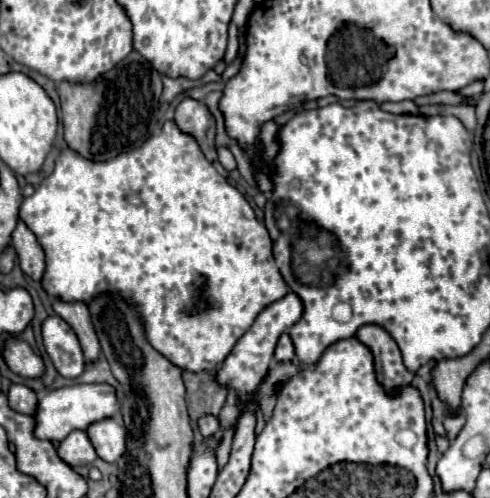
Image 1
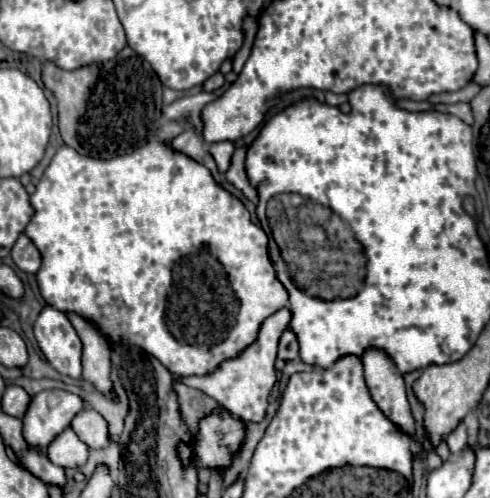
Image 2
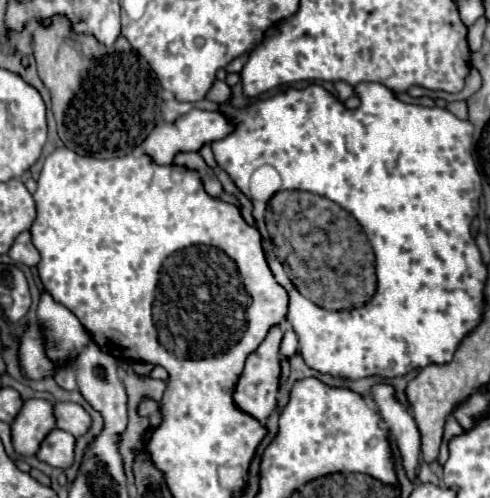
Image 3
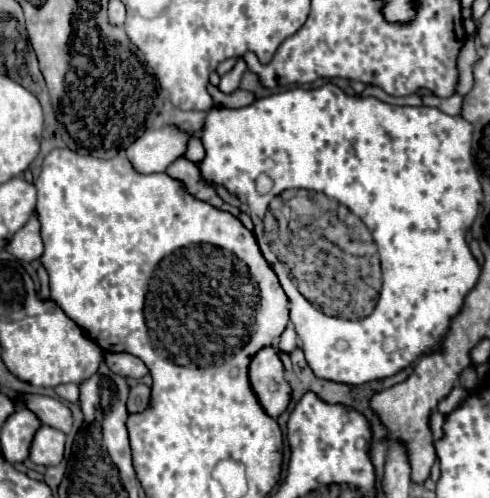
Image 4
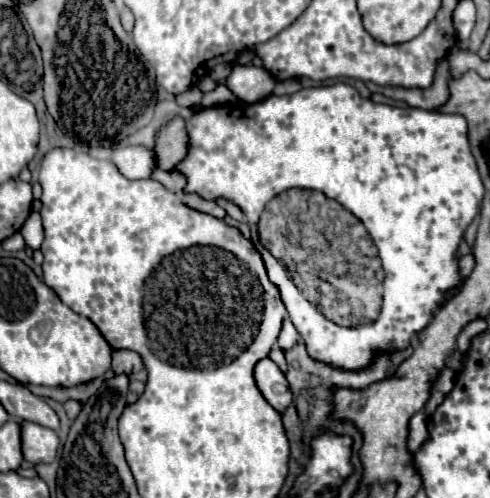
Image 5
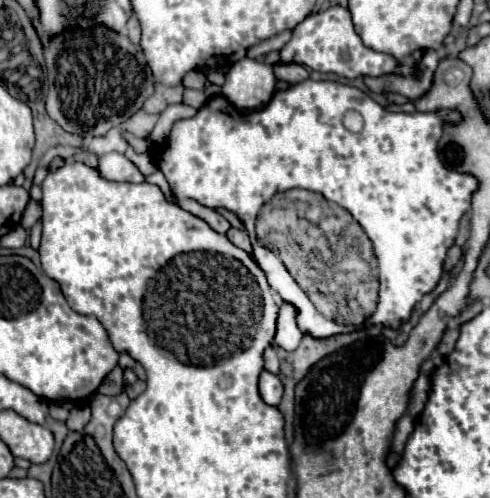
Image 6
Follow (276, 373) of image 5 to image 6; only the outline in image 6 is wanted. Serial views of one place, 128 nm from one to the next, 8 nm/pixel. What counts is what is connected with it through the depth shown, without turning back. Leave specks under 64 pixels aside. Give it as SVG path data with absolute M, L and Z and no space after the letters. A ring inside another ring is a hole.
M262 370L262 374L260 374L260 396L270 406L276 406L280 402L280 398L282 398L282 384L280 384L278 376Z

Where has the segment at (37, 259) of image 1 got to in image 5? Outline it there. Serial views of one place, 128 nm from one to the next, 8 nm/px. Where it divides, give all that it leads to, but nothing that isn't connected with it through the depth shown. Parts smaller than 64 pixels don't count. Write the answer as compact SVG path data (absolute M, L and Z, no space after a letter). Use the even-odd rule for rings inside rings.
M32 212L32 214L28 216L28 220L24 222L24 226L22 226L20 232L22 232L22 236L24 236L24 240L26 240L26 244L28 244L30 248L40 248L42 238L44 238L40 214L38 214L38 212Z

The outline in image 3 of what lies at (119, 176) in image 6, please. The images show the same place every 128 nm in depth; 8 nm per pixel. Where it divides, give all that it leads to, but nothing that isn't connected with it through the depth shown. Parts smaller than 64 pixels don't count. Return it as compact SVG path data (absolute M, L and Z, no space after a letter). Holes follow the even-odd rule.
M190 110L188 114L180 116L174 122L160 122L150 134L148 140L144 140L142 150L152 158L154 164L168 166L172 164L176 152L196 152L204 144L210 144L214 140L224 138L228 132L232 132L232 126L226 122L226 118L220 112L204 112L204 110Z

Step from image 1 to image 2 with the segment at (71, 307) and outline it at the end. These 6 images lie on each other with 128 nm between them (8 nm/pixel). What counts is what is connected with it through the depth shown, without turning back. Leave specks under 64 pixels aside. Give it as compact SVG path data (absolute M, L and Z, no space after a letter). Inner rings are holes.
M68 314L72 326L76 328L84 350L82 350L82 378L90 382L100 394L104 394L110 400L118 400L114 392L114 384L110 380L112 372L112 360L110 360L110 346L106 338L100 334L100 330L84 320L78 314Z

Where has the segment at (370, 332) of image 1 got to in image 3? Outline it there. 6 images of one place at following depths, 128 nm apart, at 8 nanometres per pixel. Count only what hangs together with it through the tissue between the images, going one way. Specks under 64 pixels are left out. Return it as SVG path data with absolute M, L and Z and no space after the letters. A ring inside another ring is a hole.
M378 384L372 388L372 398L378 406L380 416L384 418L390 436L394 438L400 456L402 466L406 470L406 476L414 482L416 468L420 466L420 432L416 428L416 422L408 408L398 404L394 400L394 388L388 384Z

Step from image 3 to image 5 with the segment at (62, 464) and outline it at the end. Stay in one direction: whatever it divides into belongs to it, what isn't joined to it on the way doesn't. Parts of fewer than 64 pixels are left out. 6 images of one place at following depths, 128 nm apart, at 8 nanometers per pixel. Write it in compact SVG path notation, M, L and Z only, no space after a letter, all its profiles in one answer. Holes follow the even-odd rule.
M20 422L22 438L22 456L32 464L52 462L58 448L58 436L54 430L44 428L34 422Z

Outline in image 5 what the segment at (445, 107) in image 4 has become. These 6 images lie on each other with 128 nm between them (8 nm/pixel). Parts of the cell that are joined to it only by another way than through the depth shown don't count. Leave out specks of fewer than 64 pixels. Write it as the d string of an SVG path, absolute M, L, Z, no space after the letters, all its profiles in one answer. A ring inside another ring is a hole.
M442 58L436 66L434 82L426 90L412 90L412 106L422 110L436 110L448 100L448 58Z

